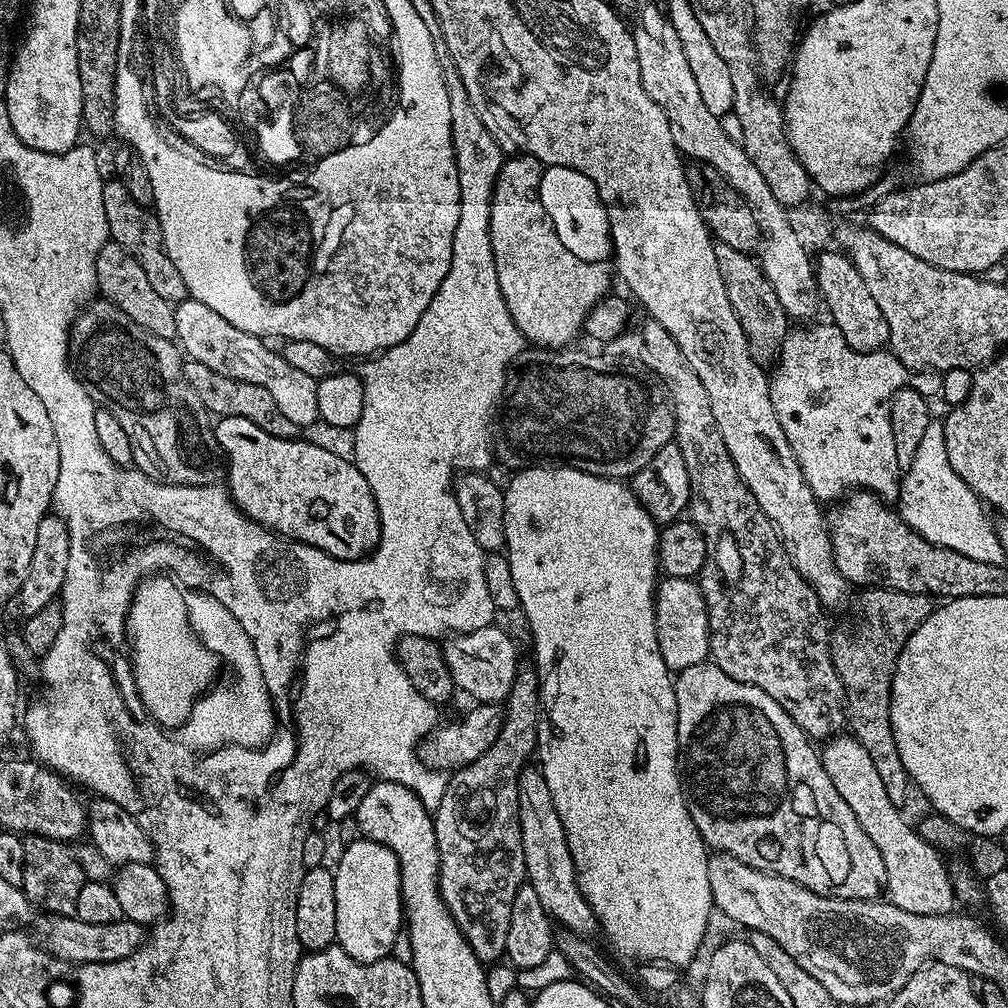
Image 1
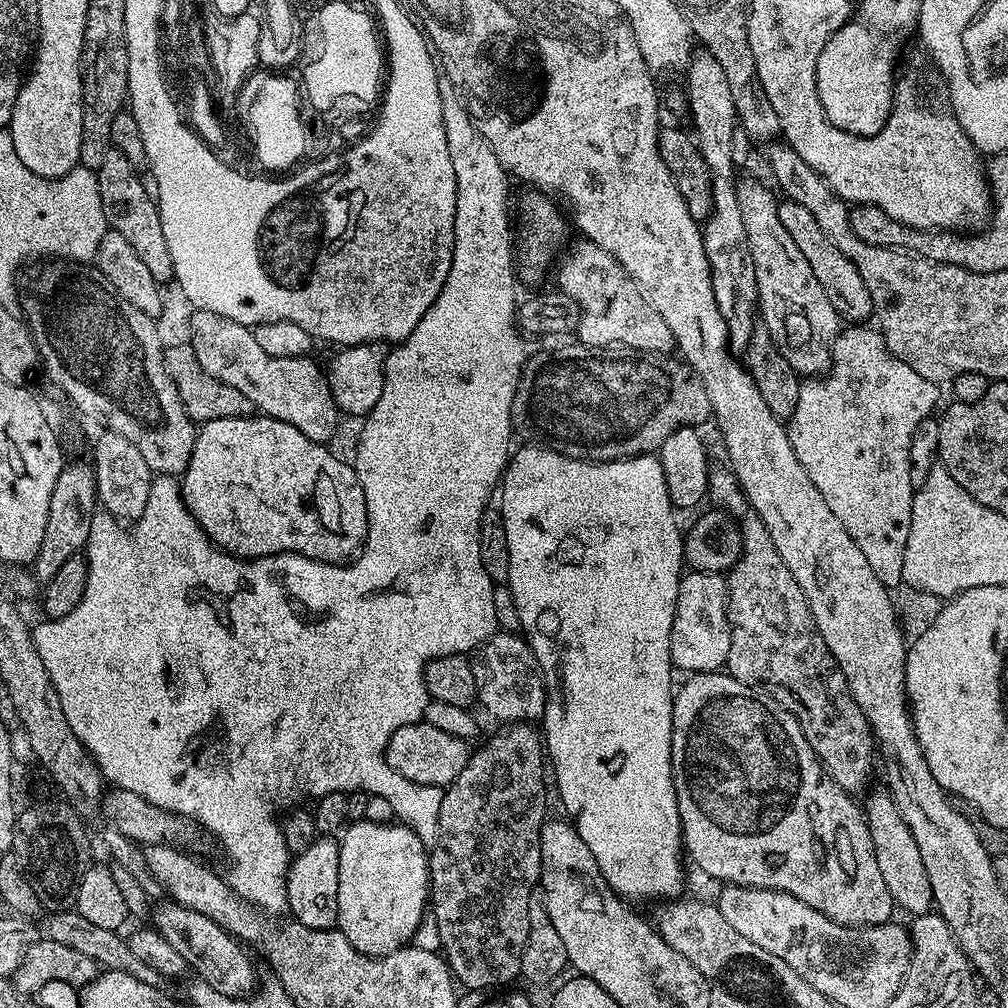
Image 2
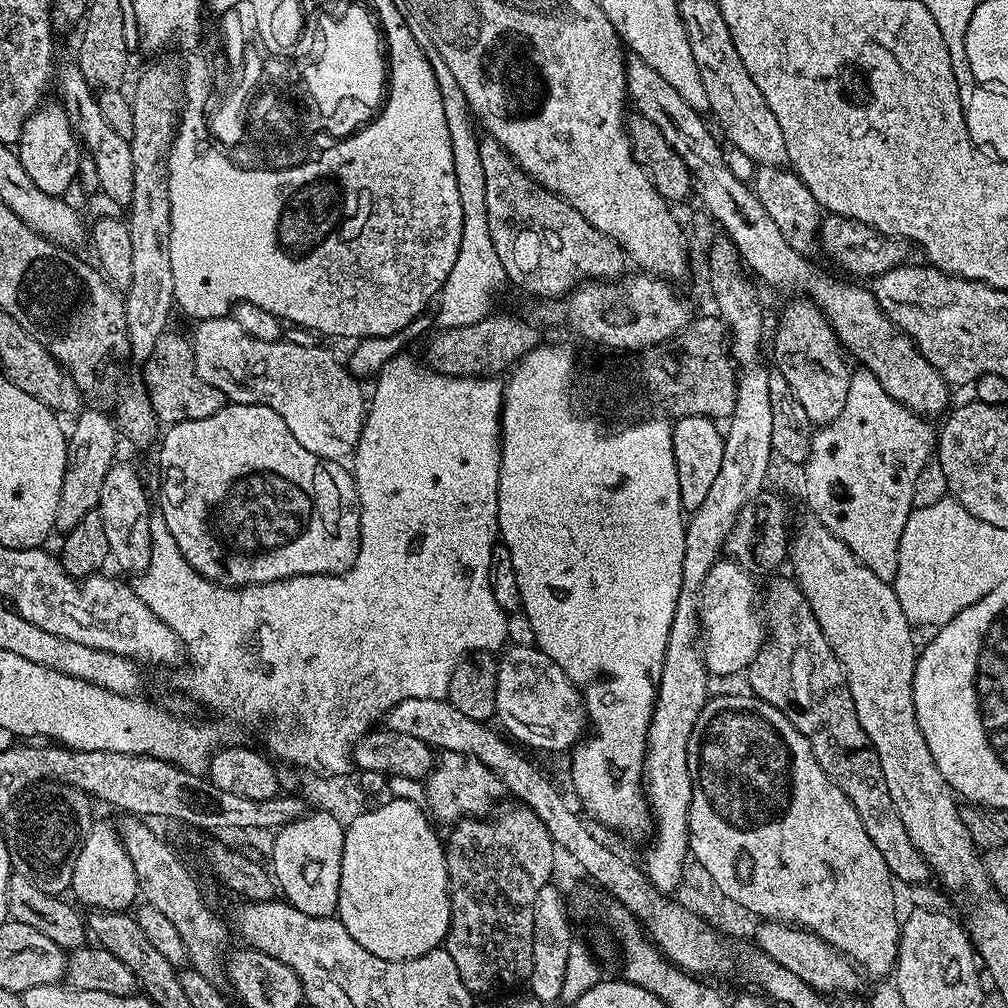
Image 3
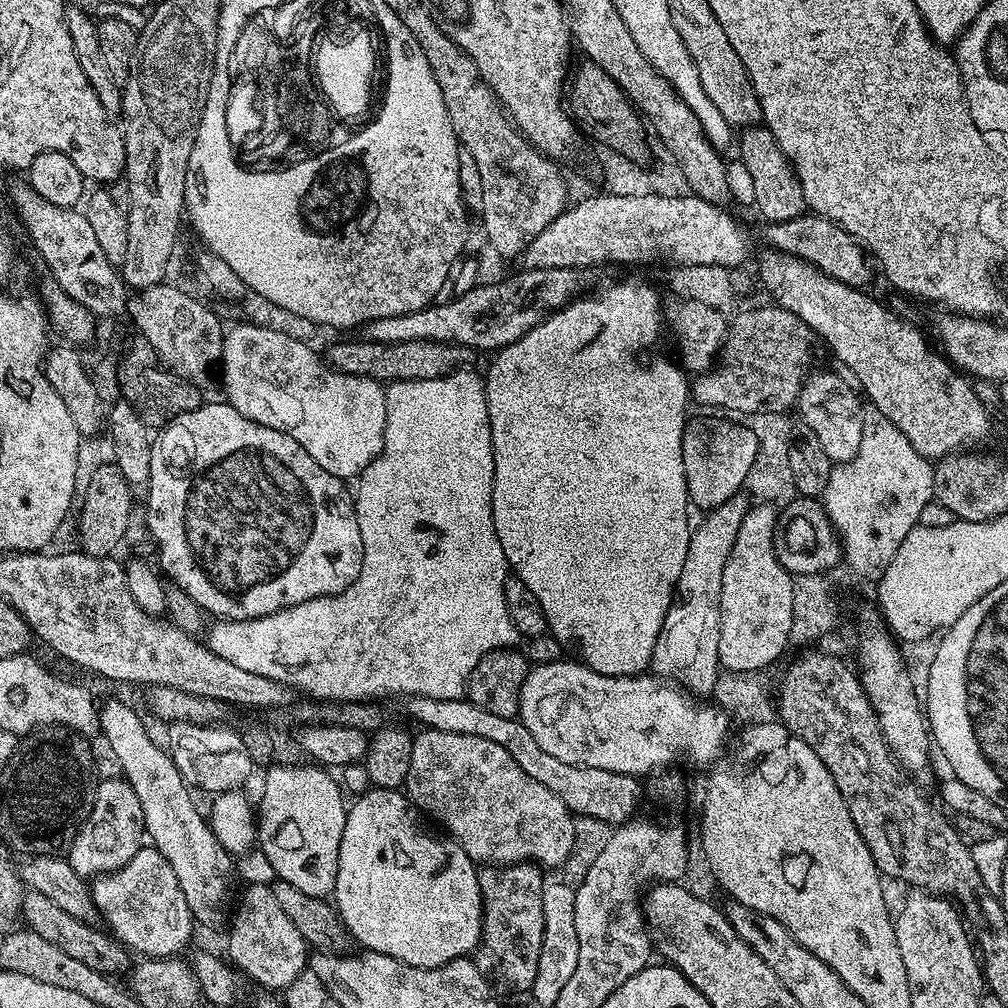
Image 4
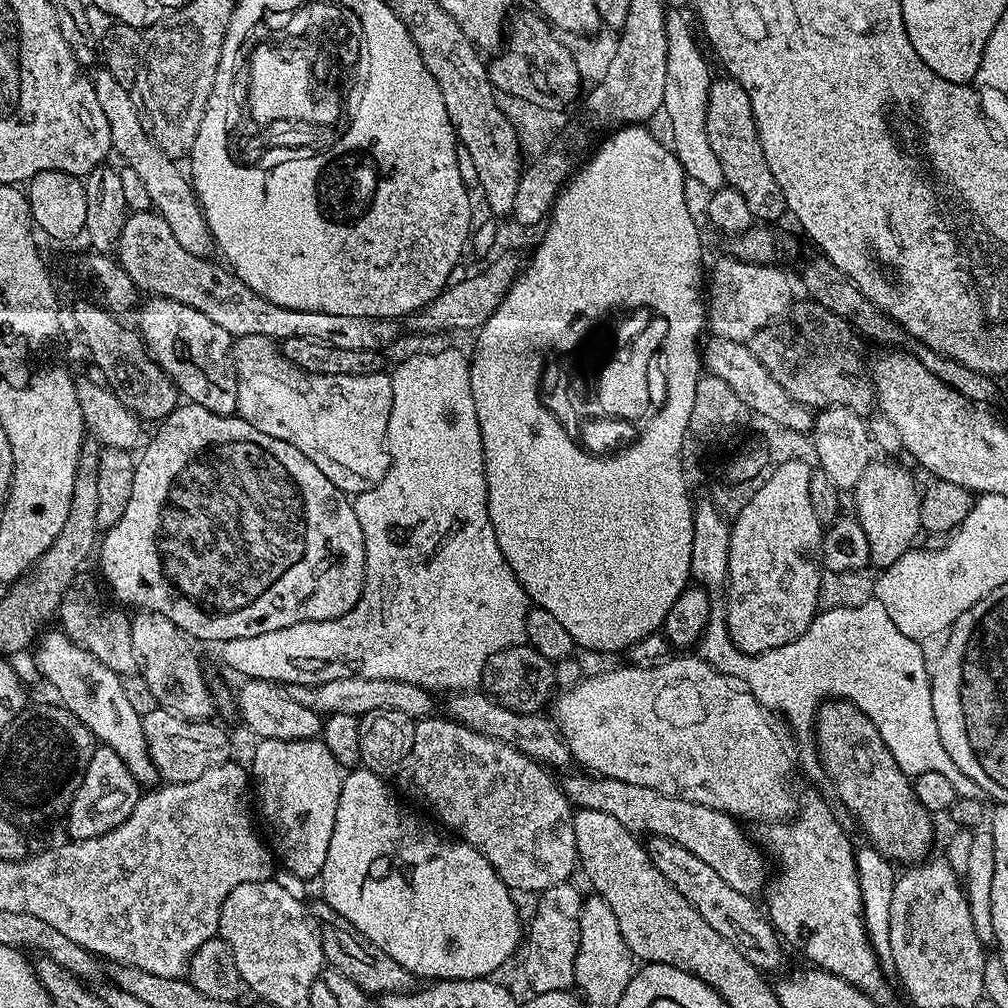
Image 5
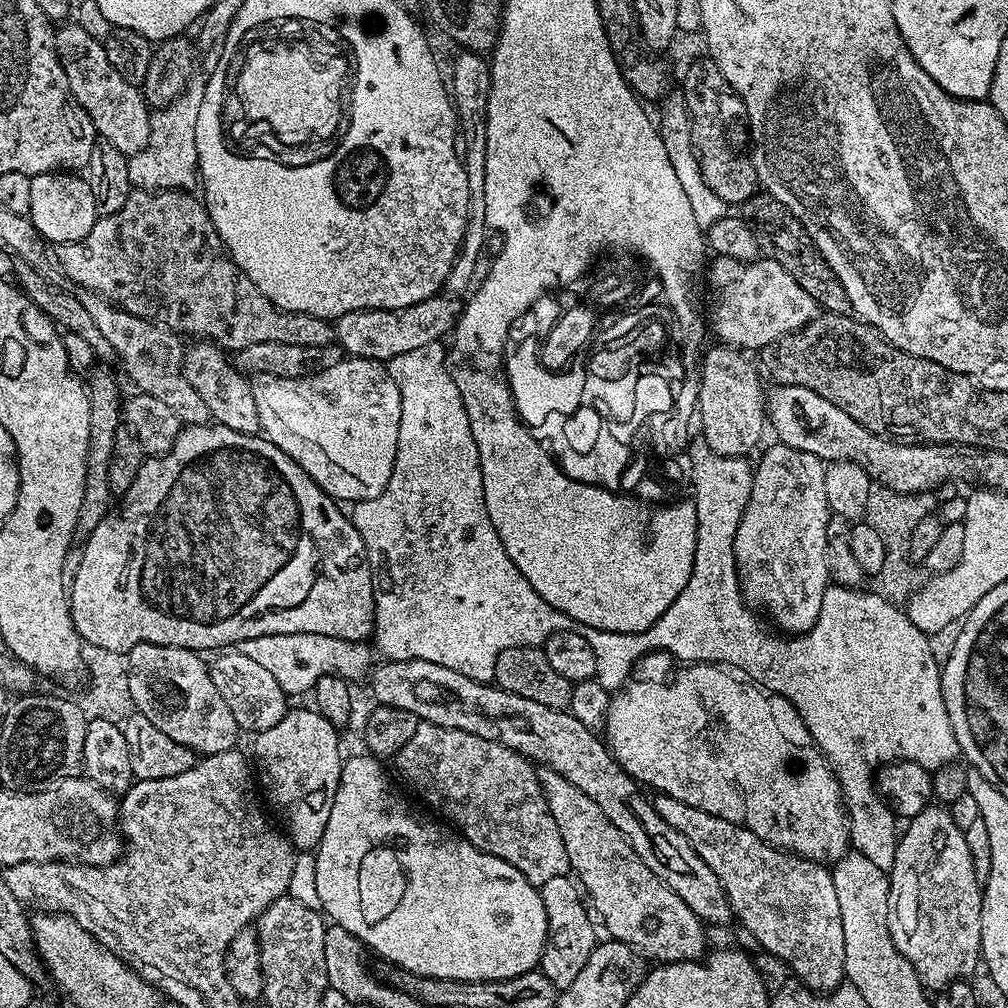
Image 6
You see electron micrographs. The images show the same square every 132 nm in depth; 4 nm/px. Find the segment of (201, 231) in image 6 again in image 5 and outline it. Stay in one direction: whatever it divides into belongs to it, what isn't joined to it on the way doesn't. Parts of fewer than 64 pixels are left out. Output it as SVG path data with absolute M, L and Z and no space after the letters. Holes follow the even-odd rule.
M154 210L146 212L134 212L129 215L127 222L122 226L120 240L114 249L115 259L124 267L126 274L134 281L137 289L141 293L152 298L163 298L182 302L194 310L202 310L210 322L218 322L222 330L226 330L234 338L241 336L265 336L277 342L283 342L286 338L306 338L314 342L322 342L326 346L338 346L338 350L370 350L380 352L388 348L396 340L395 319L379 320L369 316L359 316L358 314L322 314L322 310L290 310L262 298L246 282L242 282L236 277L231 267L223 263L215 264L215 259L206 256L195 256L190 254L190 250L174 238L170 226Z

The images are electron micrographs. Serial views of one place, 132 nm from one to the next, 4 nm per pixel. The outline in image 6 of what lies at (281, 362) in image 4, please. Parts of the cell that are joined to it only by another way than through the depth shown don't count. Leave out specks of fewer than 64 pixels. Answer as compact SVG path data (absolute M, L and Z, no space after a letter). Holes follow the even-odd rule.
M345 358L339 360L334 366L325 368L319 372L311 373L307 378L282 378L274 374L260 374L251 377L252 389L254 390L254 402L258 405L258 418L260 419L260 432L274 446L278 446L290 459L298 462L302 470L314 478L314 482L323 491L327 492L333 500L337 502L355 502L357 500L372 500L390 482L390 474L394 470L394 458L398 450L398 426L402 422L402 398L394 378L388 372L387 367L379 360L357 360L355 358Z

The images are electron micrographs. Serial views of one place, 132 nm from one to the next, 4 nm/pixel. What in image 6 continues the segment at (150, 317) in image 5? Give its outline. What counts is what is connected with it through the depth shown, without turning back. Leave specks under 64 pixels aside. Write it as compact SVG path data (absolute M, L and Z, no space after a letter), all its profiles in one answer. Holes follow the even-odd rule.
M211 342L189 343L184 354L184 373L190 386L194 386L198 390L198 394L202 394L202 402L206 402L208 415L215 423L239 432L253 434L260 432L258 405L254 402L252 381L245 373L237 370L229 353L219 344Z

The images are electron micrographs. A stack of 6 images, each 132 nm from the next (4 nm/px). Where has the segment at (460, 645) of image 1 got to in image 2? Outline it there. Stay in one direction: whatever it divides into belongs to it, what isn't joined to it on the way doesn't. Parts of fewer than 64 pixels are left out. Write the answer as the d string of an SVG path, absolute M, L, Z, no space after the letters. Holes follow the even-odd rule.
M497 631L475 649L471 661L476 700L494 719L499 722L536 722L543 717L550 700L548 689L544 686L544 671L523 635Z

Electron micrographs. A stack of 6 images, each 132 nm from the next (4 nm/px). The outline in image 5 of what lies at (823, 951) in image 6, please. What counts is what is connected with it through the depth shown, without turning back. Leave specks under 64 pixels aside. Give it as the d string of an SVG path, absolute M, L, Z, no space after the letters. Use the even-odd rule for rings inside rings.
M595 774L580 775L584 776L572 776L566 783L568 798L576 808L602 810L602 814L618 818L622 826L637 834L670 838L678 846L690 850L690 854L698 854L698 858L702 858L706 866L714 869L718 878L724 879L729 886L734 886L734 890L742 894L755 897L756 892L765 891L770 880L769 873L764 873L765 853L760 853L752 845L751 838L740 829L741 821L737 817L728 816L710 806L662 794L653 788L634 786L625 780Z

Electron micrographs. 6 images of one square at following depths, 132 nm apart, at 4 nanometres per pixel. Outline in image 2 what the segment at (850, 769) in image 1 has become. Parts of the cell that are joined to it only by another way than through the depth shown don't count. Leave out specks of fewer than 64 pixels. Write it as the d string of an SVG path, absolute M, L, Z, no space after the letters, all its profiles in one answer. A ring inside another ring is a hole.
M887 791L867 793L868 801L863 801L862 811L868 822L870 838L874 842L874 850L878 858L878 868L882 870L882 878L886 881L886 890L890 890L893 905L897 909L905 908L913 917L923 916L933 911L932 887L926 875L926 866L922 862L922 854L918 851L918 842L914 842L914 834L910 834L910 826L898 814L898 806L892 801Z

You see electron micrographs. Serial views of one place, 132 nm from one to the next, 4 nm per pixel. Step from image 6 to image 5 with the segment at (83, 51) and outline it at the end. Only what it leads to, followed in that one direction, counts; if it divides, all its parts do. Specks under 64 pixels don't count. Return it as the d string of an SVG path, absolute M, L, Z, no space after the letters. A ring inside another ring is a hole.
M100 70L97 76L91 77L94 94L98 94L98 106L102 106L102 114L106 114L106 122L110 122L110 138L112 152L125 160L127 171L138 174L142 178L142 186L146 186L146 194L150 194L152 208L170 226L174 238L178 238L186 250L195 256L211 257L217 251L216 239L212 237L210 226L204 217L200 199L192 189L191 179L180 173L180 168L173 157L167 156L157 144L152 141L150 134L142 130L142 122L138 122L138 110L134 110L132 93L123 88L115 80L114 74Z

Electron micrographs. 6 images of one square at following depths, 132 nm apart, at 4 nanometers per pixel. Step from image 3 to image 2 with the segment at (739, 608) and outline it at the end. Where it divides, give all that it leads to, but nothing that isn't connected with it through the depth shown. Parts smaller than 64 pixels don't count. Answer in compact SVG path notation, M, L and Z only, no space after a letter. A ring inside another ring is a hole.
M685 571L678 586L674 626L670 630L670 658L684 674L718 672L728 663L731 626L728 625L728 582L714 572Z

